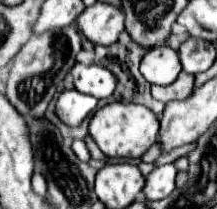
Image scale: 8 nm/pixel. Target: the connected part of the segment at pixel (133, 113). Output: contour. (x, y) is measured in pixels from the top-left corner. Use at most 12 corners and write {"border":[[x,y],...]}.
{"border":[[108,103],[90,137],[106,157],[142,157],[158,117],[136,103]]}

